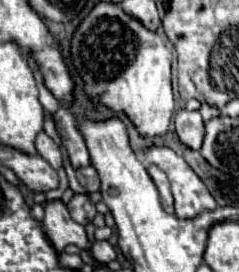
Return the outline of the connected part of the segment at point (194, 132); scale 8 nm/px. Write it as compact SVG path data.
M178 111L176 113L176 133L180 137L180 141L190 147L190 149L200 149L202 147L202 139L204 139L204 123L198 111Z

